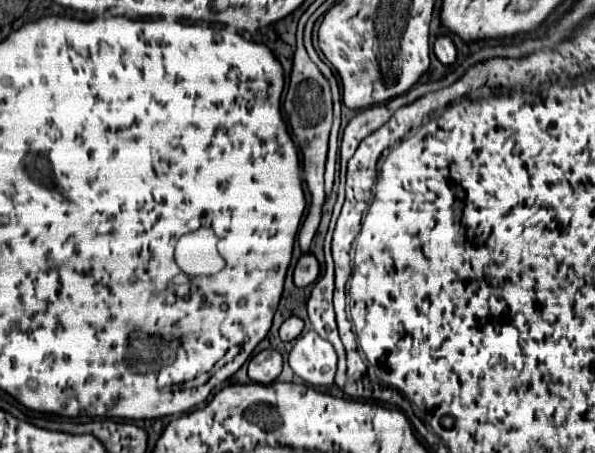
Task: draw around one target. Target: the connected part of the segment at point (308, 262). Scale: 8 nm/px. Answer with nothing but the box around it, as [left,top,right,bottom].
[295,253,319,287]

